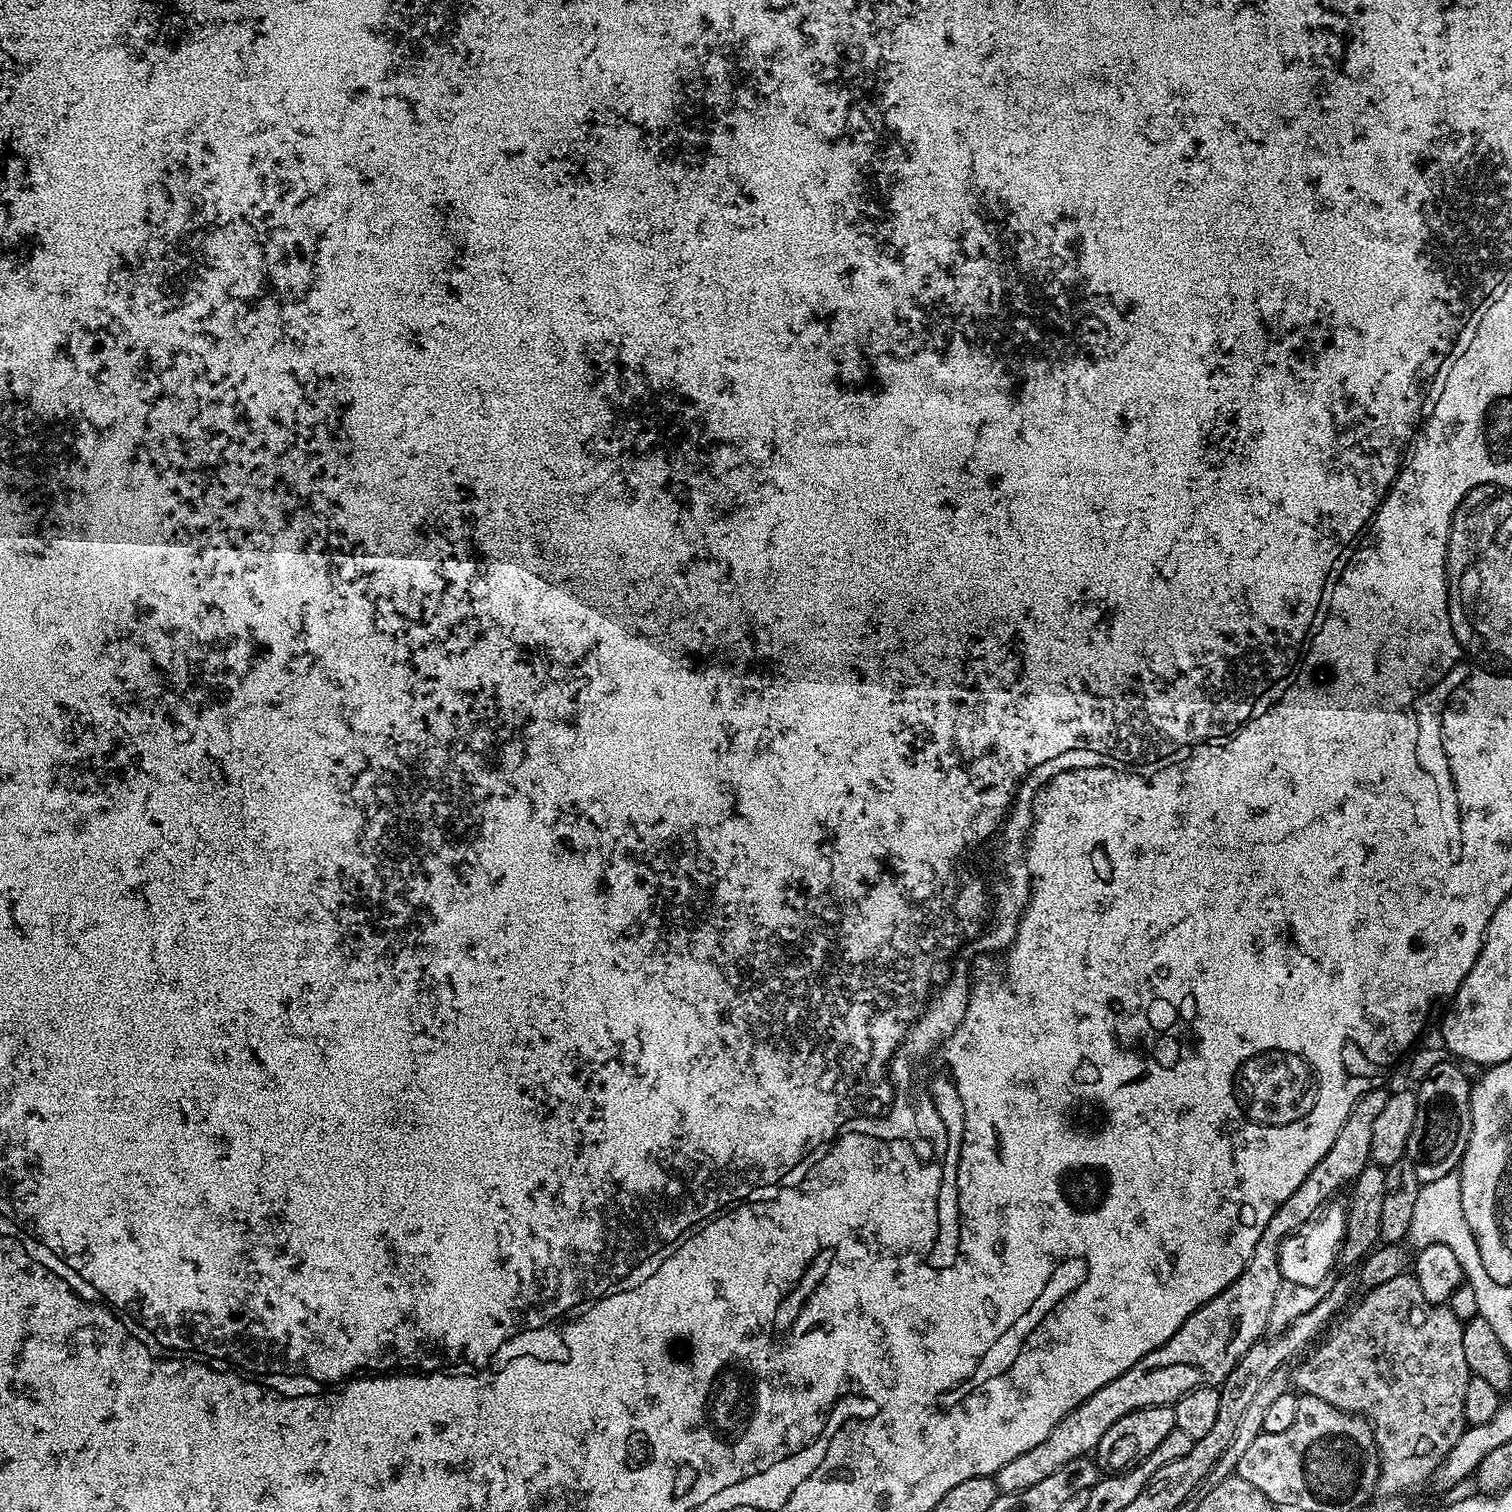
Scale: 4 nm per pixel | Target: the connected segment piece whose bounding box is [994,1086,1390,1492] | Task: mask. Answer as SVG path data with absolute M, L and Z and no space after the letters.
M1381 1086L1370 1089L1366 1094L1362 1094L1362 1098L1358 1098L1358 1102L1354 1102L1346 1122L1342 1122L1342 1130L1338 1130L1338 1138L1334 1138L1330 1150L1326 1150L1326 1154L1322 1154L1318 1166L1314 1166L1314 1170L1310 1170L1310 1174L1306 1174L1302 1186L1298 1186L1298 1190L1294 1190L1294 1194L1290 1194L1290 1198L1286 1198L1286 1202L1282 1202L1282 1206L1278 1206L1278 1210L1270 1218L1270 1222L1266 1222L1266 1230L1262 1230L1262 1238L1258 1242L1258 1246L1254 1246L1254 1254L1248 1265L1245 1266L1243 1274L1230 1286L1226 1286L1226 1290L1222 1290L1222 1294L1210 1298L1210 1302L1206 1302L1197 1312L1190 1314L1190 1318L1186 1318L1186 1322L1182 1322L1179 1330L1161 1348L1150 1350L1150 1354L1146 1354L1146 1358L1134 1362L1134 1366L1130 1366L1130 1370L1126 1370L1126 1374L1114 1378L1114 1382L1106 1382L1106 1386L1102 1386L1102 1390L1094 1390L1094 1394L1090 1394L1090 1398L1086 1398L1077 1408L1070 1410L1070 1414L1066 1414L1066 1418L1062 1418L1062 1422L1058 1422L1054 1426L1054 1430L1050 1430L1050 1434L1046 1434L1046 1438L1041 1444L1033 1446L1031 1450L1026 1450L1026 1454L1018 1454L1018 1458L1006 1462L1006 1466L997 1470L994 1479L1000 1492L1017 1492L1018 1490L1027 1490L1030 1486L1038 1486L1038 1482L1043 1482L1046 1478L1050 1478L1050 1474L1062 1470L1062 1466L1066 1466L1066 1462L1079 1456L1095 1453L1098 1442L1102 1442L1102 1434L1106 1434L1106 1430L1110 1430L1110 1426L1114 1426L1114 1422L1118 1422L1118 1418L1122 1418L1134 1410L1162 1406L1163 1404L1172 1406L1190 1390L1205 1386L1219 1386L1224 1383L1226 1374L1230 1374L1230 1370L1234 1370L1238 1358L1242 1358L1242 1354L1246 1354L1249 1346L1269 1331L1270 1306L1274 1306L1274 1294L1278 1294L1278 1286L1282 1282L1279 1272L1280 1244L1292 1232L1295 1232L1296 1228L1302 1227L1307 1220L1320 1212L1322 1206L1328 1204L1330 1198L1336 1196L1335 1192L1343 1184L1345 1186L1351 1185L1358 1178L1358 1174L1362 1174L1362 1170L1368 1167L1372 1158L1370 1138L1374 1138L1374 1118L1378 1118L1378 1114L1382 1114L1382 1109L1386 1107L1389 1095L1389 1089Z

